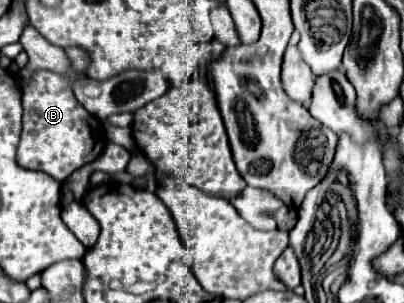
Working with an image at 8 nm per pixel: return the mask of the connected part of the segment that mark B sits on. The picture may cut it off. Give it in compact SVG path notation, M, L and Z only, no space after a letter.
M39 70L23 90L23 132L17 162L29 170L43 170L63 182L73 170L93 162L105 148L107 132L99 118L79 106L67 74Z

